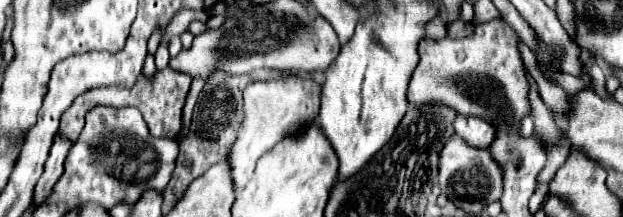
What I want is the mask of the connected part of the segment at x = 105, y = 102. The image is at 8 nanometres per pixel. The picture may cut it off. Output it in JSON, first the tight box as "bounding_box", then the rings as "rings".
{"bounding_box":[60,68,192,142],"rings":[[[170,68],[166,70],[158,70],[152,78],[140,74],[140,82],[136,82],[134,88],[128,90],[120,90],[120,86],[102,86],[96,90],[88,90],[88,94],[80,94],[80,98],[76,98],[76,102],[64,112],[64,118],[60,122],[60,132],[76,142],[76,138],[80,136],[82,128],[84,128],[84,116],[90,108],[94,106],[114,106],[114,108],[124,108],[124,106],[134,106],[142,112],[150,134],[152,136],[166,136],[166,138],[176,138],[180,132],[180,120],[182,120],[182,108],[184,108],[184,100],[186,94],[190,90],[190,82],[192,78],[188,74],[180,74],[174,72]]]}

